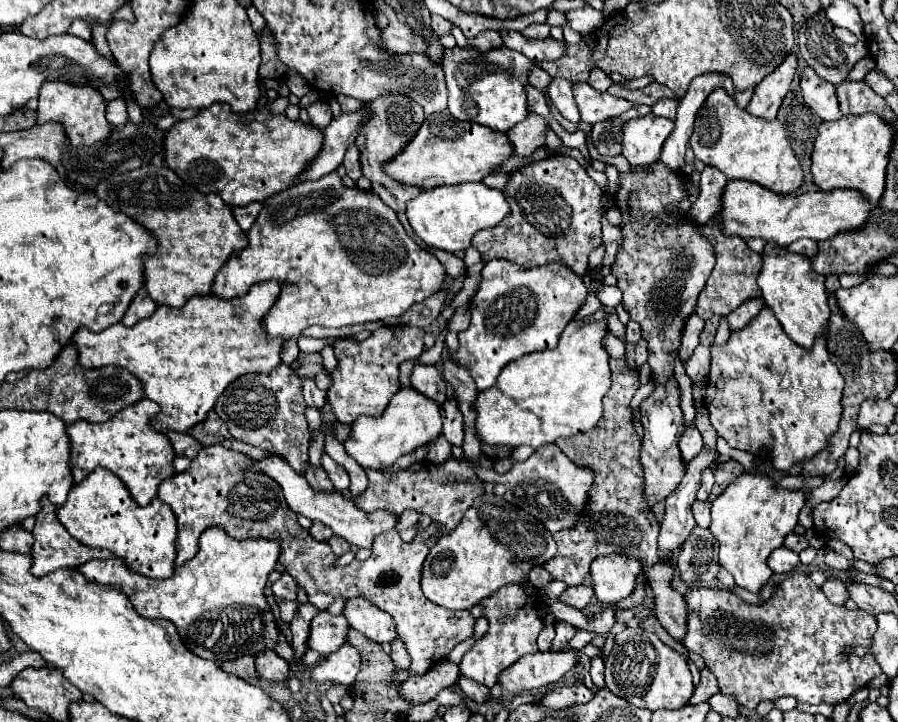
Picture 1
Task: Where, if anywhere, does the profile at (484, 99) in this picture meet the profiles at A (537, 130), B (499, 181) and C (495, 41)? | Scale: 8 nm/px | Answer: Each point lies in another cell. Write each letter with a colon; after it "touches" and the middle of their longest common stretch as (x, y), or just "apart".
A: touches (517, 122)
B: apart
C: touches (487, 50)

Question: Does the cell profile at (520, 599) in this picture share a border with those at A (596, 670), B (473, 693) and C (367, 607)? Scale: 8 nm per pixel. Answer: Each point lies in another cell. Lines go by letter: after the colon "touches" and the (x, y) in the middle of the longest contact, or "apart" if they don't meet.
A: apart
B: touches (475, 681)
C: apart

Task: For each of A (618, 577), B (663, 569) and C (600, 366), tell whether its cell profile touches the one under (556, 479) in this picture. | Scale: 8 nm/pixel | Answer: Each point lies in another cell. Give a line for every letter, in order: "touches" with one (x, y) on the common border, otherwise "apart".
A: apart
B: touches (588, 491)
C: touches (544, 445)

